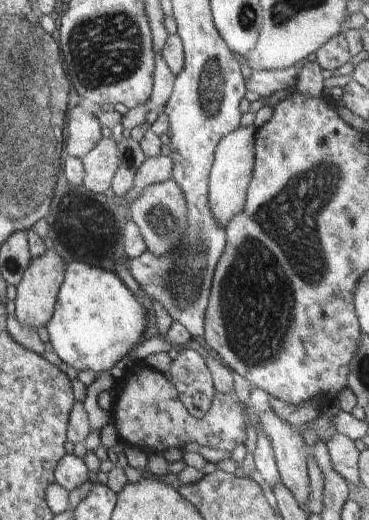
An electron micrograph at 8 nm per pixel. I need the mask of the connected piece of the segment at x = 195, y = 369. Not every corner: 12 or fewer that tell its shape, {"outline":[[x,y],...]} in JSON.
{"outline":[[190,346],[170,374],[186,412],[202,420],[216,391],[201,349]]}

